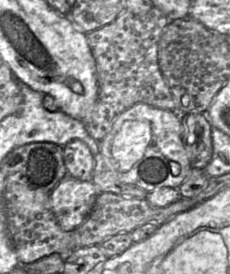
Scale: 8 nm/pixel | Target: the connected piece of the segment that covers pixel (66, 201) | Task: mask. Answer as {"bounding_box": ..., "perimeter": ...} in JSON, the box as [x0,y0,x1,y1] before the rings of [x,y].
{"bounding_box":[50,175,99,231],"perimeter":[[[66,175],[50,192],[50,206],[64,231],[79,227],[90,213],[99,190],[92,180],[81,181]]]}

